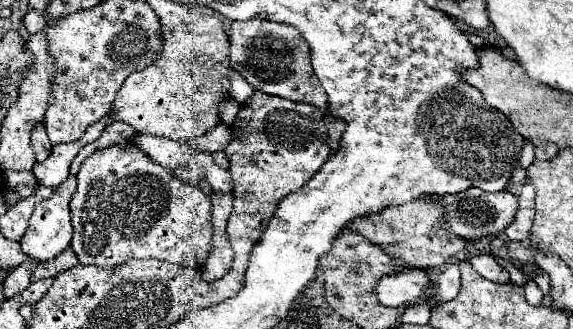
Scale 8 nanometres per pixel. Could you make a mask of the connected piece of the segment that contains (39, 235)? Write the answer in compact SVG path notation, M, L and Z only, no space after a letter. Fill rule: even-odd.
M70 173L64 183L60 183L50 199L42 199L34 205L32 217L28 219L28 227L24 237L20 239L20 247L26 255L30 255L36 261L46 261L56 255L60 255L72 241L72 225L70 225L70 199L76 191L76 177Z

